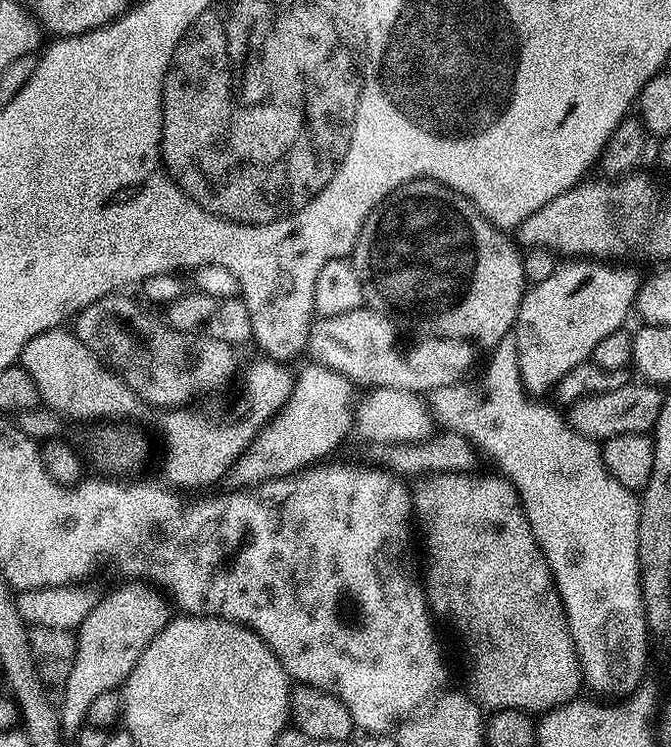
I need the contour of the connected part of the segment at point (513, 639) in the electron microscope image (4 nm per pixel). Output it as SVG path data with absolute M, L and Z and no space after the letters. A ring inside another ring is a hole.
M420 478L411 485L412 511L418 521L418 528L424 531L424 544L429 548L428 573L423 573L424 594L428 597L428 607L437 617L440 616L460 635L464 648L468 651L468 688L467 695L475 704L489 713L502 710L518 710L529 714L543 714L551 708L560 708L581 695L584 673L580 671L580 659L576 653L576 643L572 631L568 629L568 619L556 589L550 566L530 530L530 522L524 513L524 507L516 488L509 480L472 480L476 478Z

